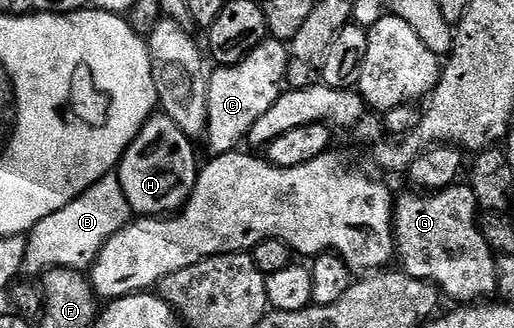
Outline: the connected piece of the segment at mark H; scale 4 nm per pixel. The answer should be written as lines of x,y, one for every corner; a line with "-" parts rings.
166,115
152,116
117,166
121,189
125,191
132,214
143,217
174,215
191,200
201,168
201,161
195,158
195,145
173,119

